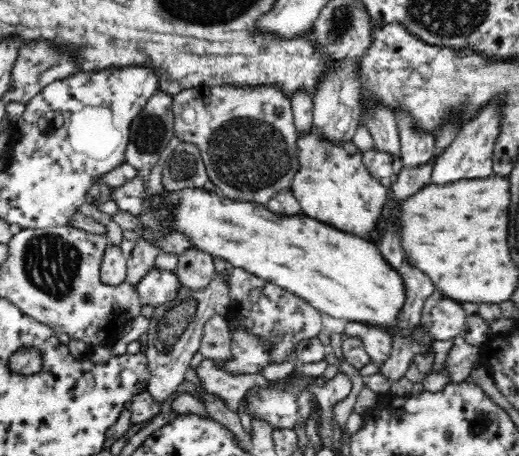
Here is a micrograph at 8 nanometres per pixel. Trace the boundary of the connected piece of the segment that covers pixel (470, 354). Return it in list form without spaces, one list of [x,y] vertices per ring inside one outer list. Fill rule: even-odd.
[[[460,335],[452,339],[453,345],[445,361],[450,373],[450,382],[459,383],[469,380],[469,374],[480,363],[482,348],[468,344]]]

